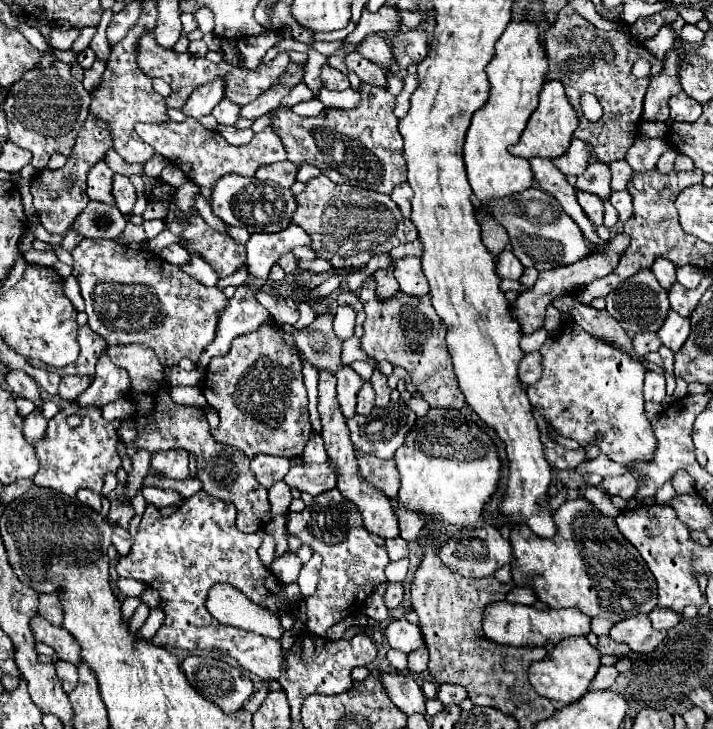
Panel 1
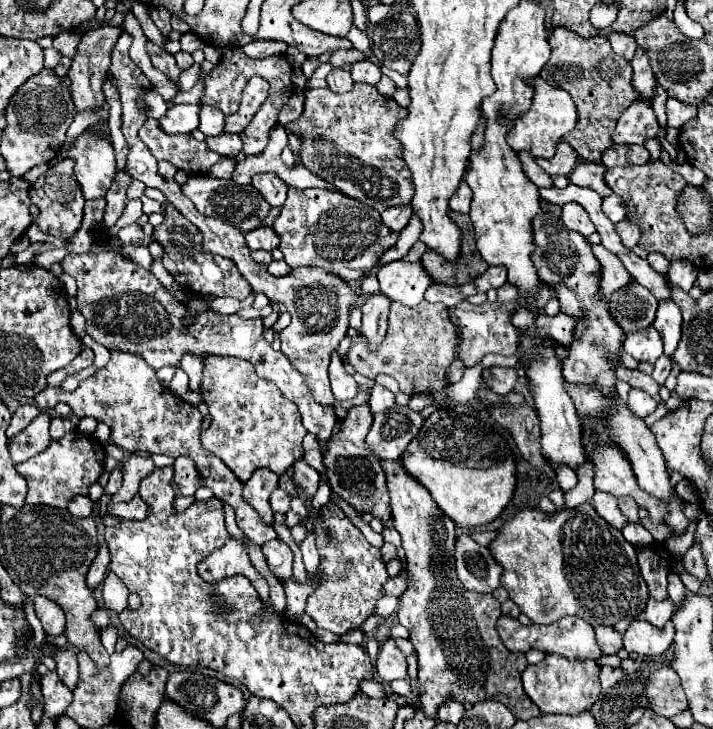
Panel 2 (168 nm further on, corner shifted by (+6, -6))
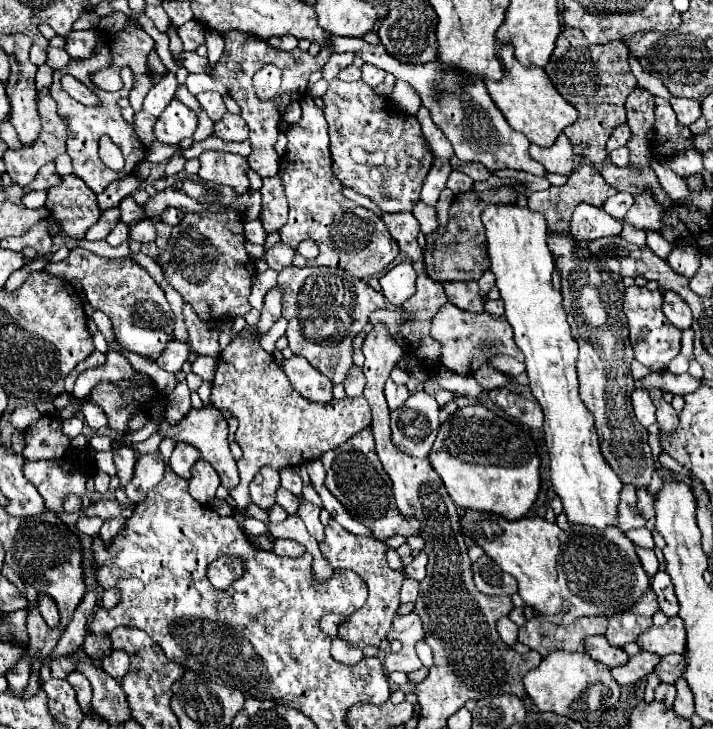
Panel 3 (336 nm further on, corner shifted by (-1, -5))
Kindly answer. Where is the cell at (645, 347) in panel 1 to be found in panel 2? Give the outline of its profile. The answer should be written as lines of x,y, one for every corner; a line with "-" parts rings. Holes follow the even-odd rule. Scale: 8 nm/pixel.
649,326
637,332
627,332
623,340
623,350
637,362
655,362
663,354
663,340
659,332

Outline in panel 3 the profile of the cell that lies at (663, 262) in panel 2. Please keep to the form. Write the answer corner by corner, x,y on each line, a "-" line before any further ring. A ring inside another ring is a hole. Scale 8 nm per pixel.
648,231
648,233
646,233
646,243
648,243
648,247
650,247
660,259
668,259
668,255
670,255
670,251
672,251
672,245
668,245
666,239
664,239
660,233

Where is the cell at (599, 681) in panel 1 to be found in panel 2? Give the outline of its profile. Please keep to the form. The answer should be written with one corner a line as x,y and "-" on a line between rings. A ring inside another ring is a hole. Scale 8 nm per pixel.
603,666
601,668
601,686
603,688
615,686
623,678
625,678
625,670
621,666
619,668
611,668
611,666

